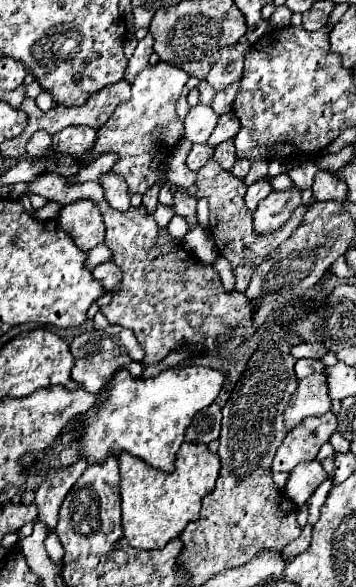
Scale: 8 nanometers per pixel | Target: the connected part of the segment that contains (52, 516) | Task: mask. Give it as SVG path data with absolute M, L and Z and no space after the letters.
M80 459L80 463L76 463L76 467L68 467L68 471L52 471L52 479L48 479L48 483L44 483L44 487L40 487L40 491L36 493L38 521L46 523L48 533L54 531L54 527L58 523L60 505L86 467L88 467L88 463L84 463L84 459Z

